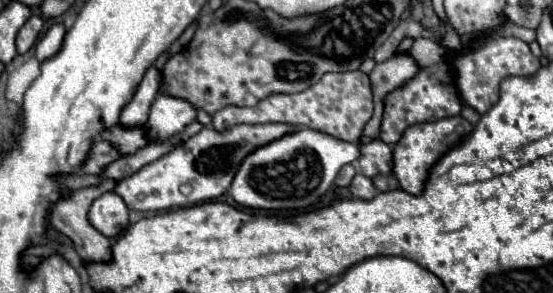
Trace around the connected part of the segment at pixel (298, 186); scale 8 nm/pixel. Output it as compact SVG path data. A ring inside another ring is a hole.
M301 129L247 155L231 183L229 193L235 203L249 209L305 209L315 205L329 191L339 169L357 161L359 155L361 151L357 143L347 143L313 129Z

